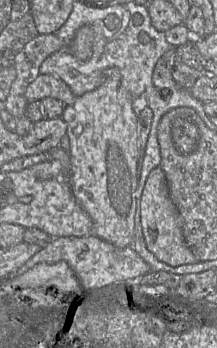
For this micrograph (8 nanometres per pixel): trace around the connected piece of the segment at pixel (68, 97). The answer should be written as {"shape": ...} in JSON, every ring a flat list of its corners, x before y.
{"shape":[[41,73,28,85,25,97,28,103,51,97,61,101,64,106,73,104,77,98,61,79]]}

